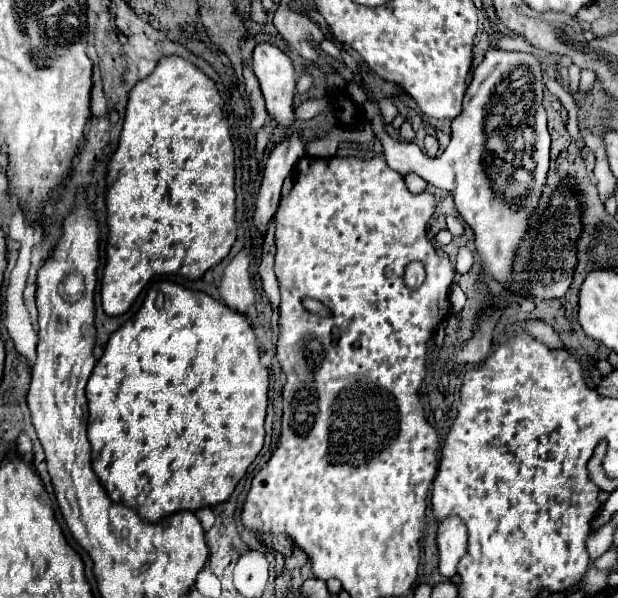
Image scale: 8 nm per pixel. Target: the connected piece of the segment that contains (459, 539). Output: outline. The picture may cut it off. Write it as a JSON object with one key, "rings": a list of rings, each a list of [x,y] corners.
{"rings":[[[447,517],[437,529],[439,545],[439,573],[447,579],[455,575],[459,559],[467,551],[467,527],[459,517]]]}

